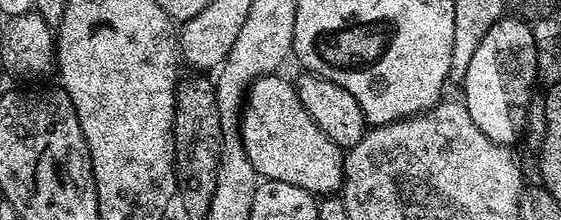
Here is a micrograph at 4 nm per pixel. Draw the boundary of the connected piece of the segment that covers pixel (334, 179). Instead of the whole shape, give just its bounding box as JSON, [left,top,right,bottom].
[239,74,344,197]

